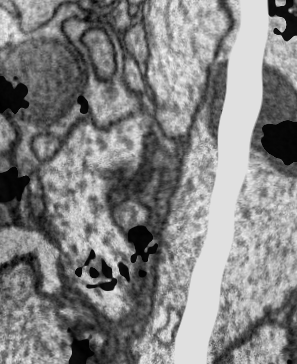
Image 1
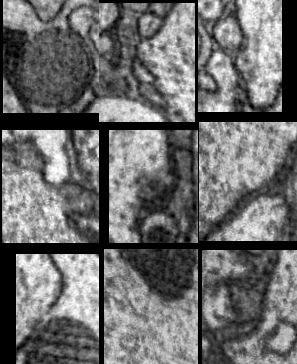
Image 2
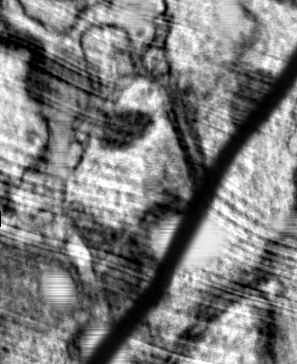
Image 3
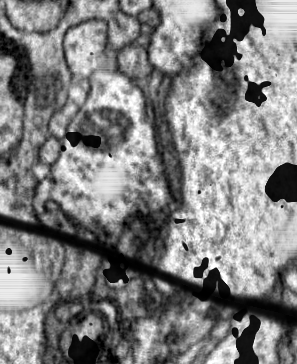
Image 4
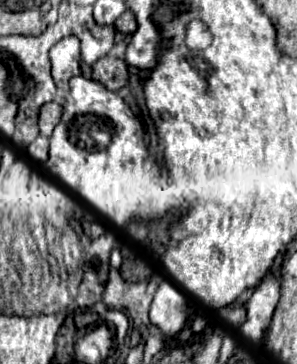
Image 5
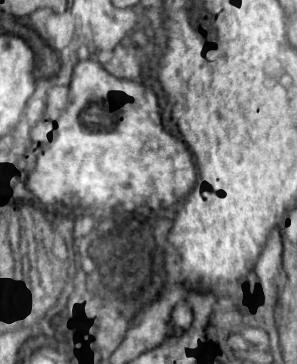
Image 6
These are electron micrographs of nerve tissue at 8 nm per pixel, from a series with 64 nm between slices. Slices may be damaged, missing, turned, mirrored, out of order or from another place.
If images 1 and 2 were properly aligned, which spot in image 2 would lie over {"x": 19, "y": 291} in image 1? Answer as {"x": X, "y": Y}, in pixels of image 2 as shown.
{"x": 28, "y": 179}

